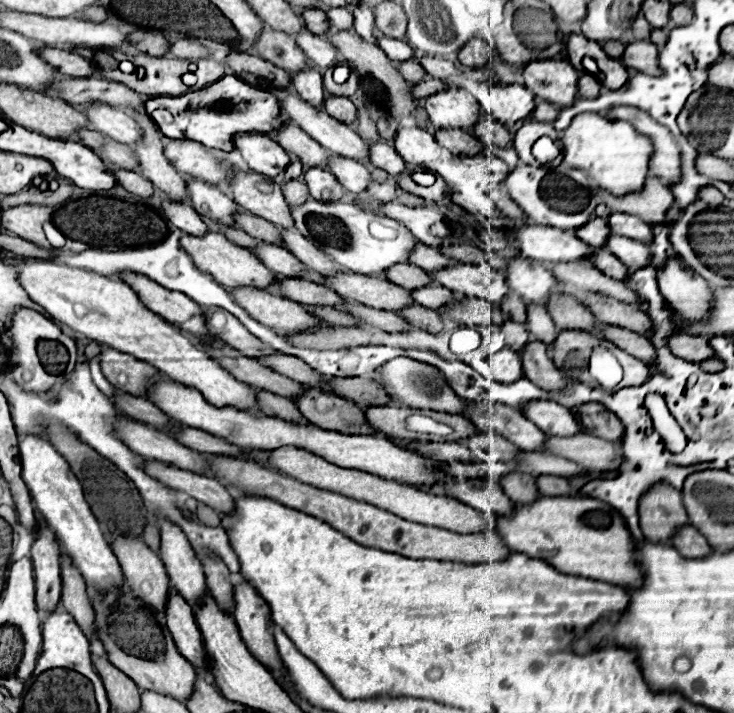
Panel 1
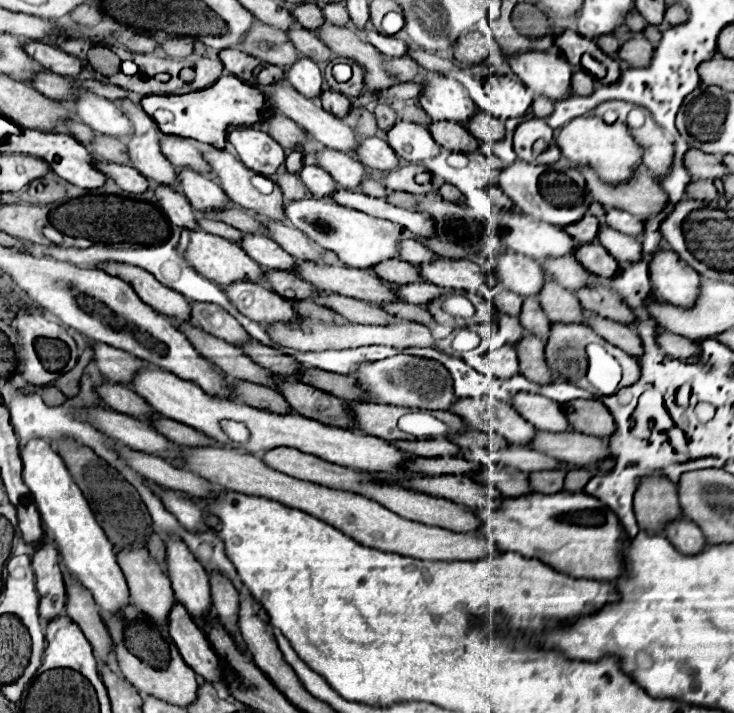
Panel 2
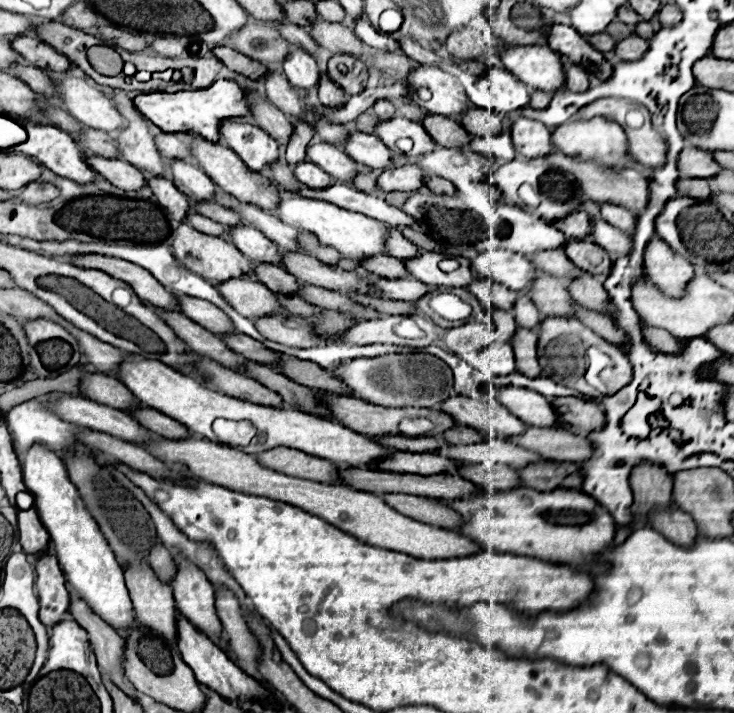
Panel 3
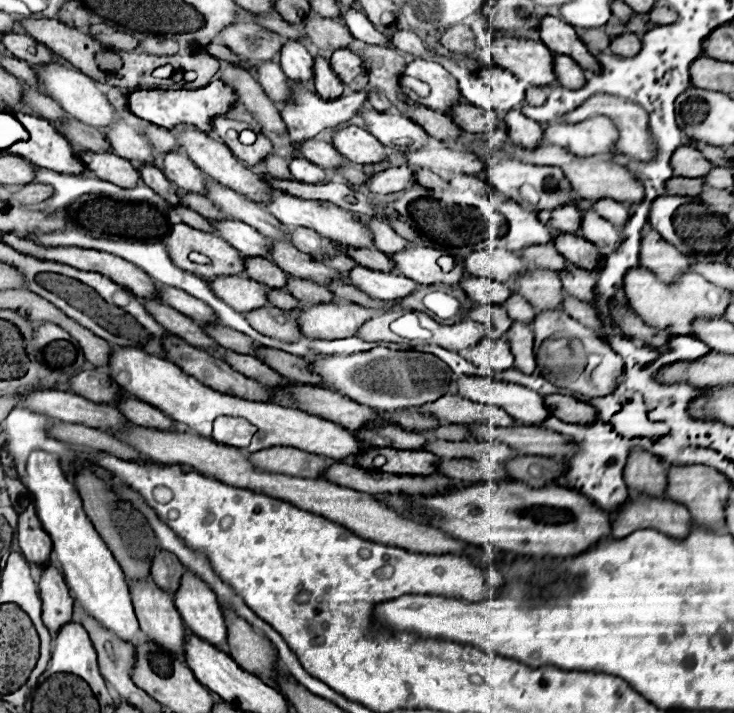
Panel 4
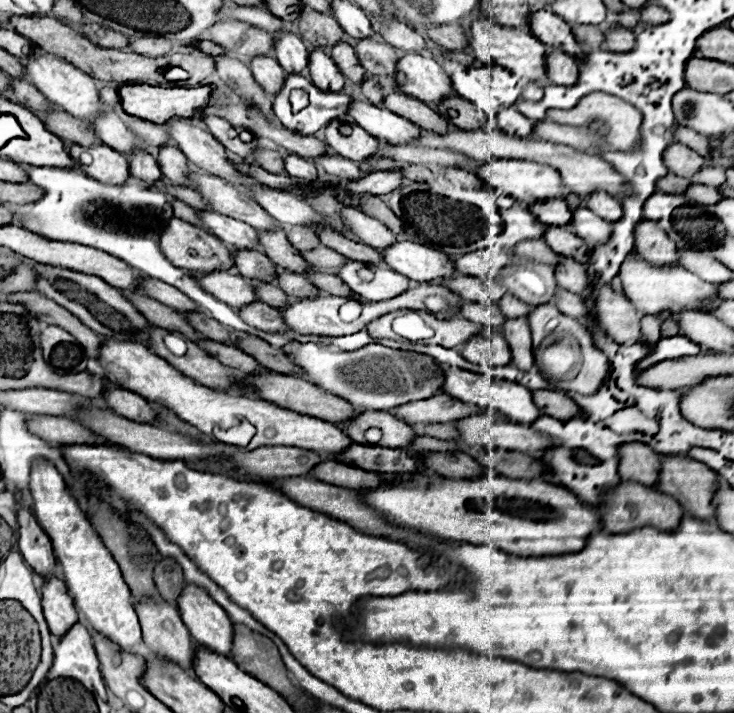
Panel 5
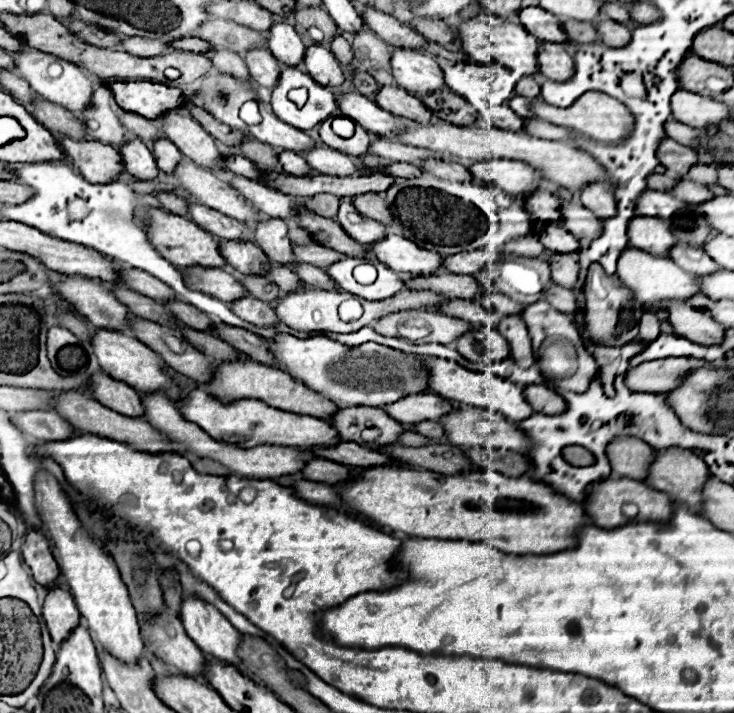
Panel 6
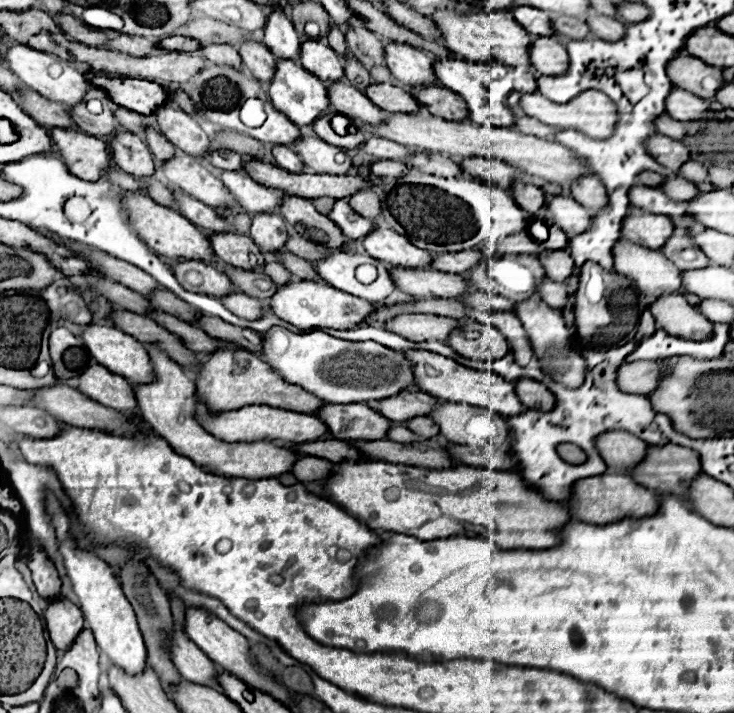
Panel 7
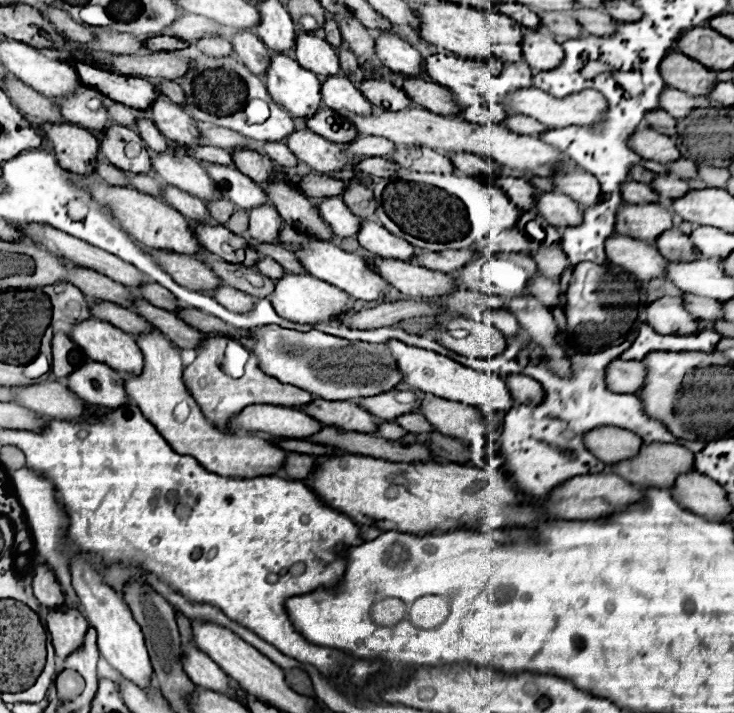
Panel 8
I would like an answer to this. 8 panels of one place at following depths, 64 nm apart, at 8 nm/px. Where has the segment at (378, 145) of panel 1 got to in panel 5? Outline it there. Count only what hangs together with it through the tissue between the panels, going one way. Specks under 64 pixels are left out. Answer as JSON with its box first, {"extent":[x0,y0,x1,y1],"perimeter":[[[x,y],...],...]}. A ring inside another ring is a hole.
{"extent":[326,120,378,160],"perimeter":[[[332,120],[326,126],[326,144],[346,158],[354,160],[366,160],[378,152],[378,140],[366,130],[362,130],[358,124],[354,124],[354,132],[350,136],[342,136],[338,132],[338,120]]]}

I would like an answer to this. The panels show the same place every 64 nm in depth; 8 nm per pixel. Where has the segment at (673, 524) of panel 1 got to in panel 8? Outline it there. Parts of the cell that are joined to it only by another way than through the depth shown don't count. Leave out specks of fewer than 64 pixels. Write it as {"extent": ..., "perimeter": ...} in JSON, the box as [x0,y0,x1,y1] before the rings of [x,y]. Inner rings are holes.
{"extent":[584,426,642,464],"perimeter":[[[600,426],[584,434],[584,446],[604,464],[620,462],[622,458],[630,458],[630,454],[638,454],[638,446],[642,440],[628,430],[616,426]]]}

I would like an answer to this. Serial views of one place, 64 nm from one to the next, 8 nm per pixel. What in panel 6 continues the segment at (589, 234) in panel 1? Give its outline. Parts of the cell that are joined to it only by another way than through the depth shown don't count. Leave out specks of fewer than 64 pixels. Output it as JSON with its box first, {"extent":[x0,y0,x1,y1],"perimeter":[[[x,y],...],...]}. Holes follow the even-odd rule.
{"extent":[524,190,558,220],"perimeter":[[[534,190],[532,194],[524,196],[524,208],[536,218],[536,220],[558,220],[558,198],[550,194],[548,190]]]}

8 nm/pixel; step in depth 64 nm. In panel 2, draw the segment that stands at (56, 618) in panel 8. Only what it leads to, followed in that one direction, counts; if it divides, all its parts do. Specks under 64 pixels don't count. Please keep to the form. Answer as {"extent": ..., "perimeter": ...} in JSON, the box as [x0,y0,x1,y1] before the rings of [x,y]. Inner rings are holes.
{"extent":[32,540,66,620],"perimeter":[[[44,540],[42,546],[36,546],[32,568],[36,574],[36,590],[40,594],[40,618],[52,620],[66,606],[66,590],[58,566],[58,550],[50,540]]]}

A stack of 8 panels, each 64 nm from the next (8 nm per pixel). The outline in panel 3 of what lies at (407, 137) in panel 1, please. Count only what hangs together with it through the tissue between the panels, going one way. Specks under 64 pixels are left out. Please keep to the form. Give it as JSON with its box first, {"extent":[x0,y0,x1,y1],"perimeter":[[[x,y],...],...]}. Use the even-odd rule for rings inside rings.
{"extent":[376,116,434,156],"perimeter":[[[394,116],[390,120],[378,120],[376,136],[382,138],[382,142],[392,152],[412,152],[414,150],[414,156],[420,156],[420,154],[434,150],[434,140],[424,130],[424,126],[420,122],[412,122],[400,116]]]}

